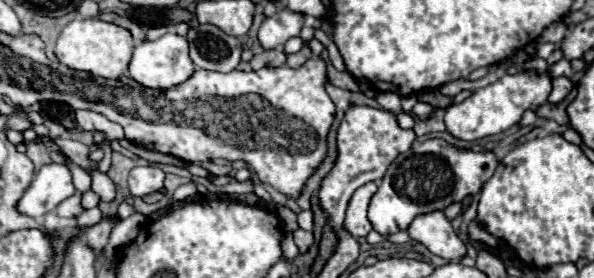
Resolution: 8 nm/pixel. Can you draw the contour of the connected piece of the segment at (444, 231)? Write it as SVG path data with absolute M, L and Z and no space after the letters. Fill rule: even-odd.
M427 212L425 216L417 216L413 220L413 224L409 224L407 232L409 232L411 240L425 244L433 254L437 254L445 260L459 260L465 254L465 244L457 238L455 230L451 228L451 222L447 220L447 216L443 212Z

